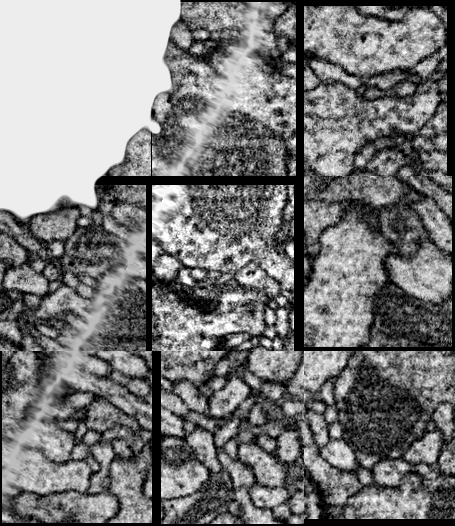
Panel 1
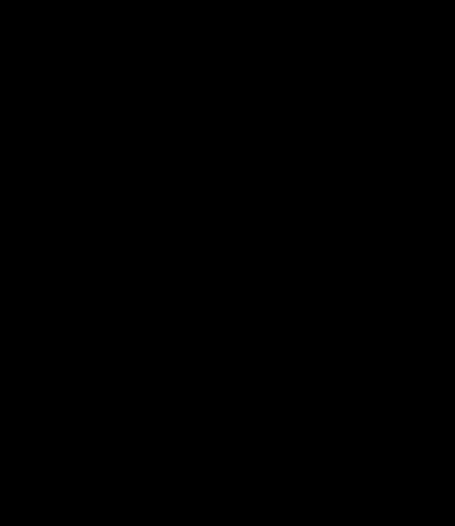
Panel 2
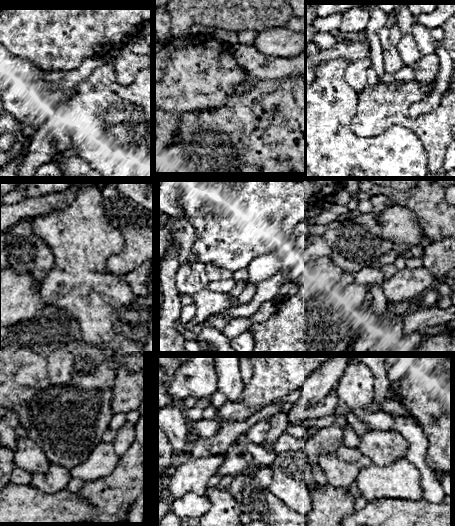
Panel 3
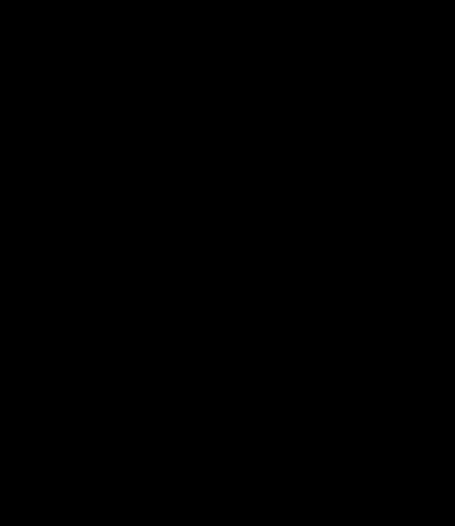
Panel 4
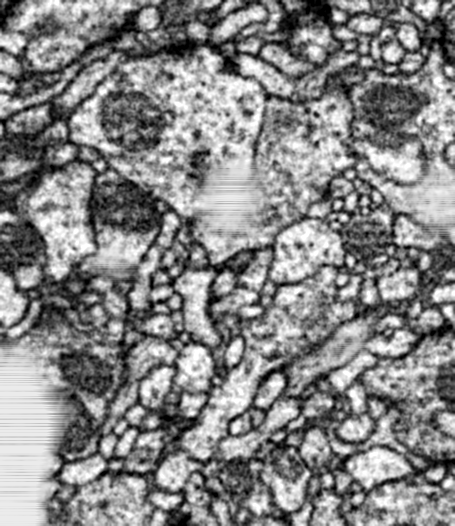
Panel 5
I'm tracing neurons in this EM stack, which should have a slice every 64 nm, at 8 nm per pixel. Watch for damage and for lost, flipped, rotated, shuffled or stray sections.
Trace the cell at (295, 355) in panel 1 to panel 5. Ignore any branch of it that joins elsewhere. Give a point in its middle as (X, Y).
(196, 366)

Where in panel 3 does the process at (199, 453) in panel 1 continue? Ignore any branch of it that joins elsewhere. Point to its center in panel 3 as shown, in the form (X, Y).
(280, 423)

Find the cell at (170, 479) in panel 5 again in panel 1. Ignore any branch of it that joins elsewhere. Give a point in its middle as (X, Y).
(268, 472)

